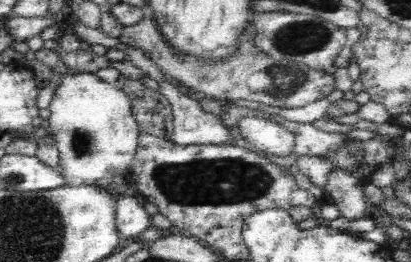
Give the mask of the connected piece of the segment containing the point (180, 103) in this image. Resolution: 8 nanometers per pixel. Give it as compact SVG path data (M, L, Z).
M81 21L73 25L71 33L77 35L81 41L91 43L91 45L103 45L103 47L107 47L107 49L109 49L109 47L117 47L117 49L125 51L127 57L129 57L129 61L131 61L135 67L139 67L143 73L147 73L147 77L157 79L157 83L159 83L159 87L161 87L159 91L169 99L169 103L173 103L175 131L171 133L169 139L171 139L175 145L183 145L183 147L189 147L189 145L221 145L221 143L229 143L229 145L231 145L231 133L229 133L229 129L225 127L225 123L223 123L217 115L213 115L213 113L205 113L203 107L199 105L197 95L185 91L185 89L181 87L181 83L177 83L177 81L175 81L175 83L165 81L165 73L161 71L161 67L157 67L157 65L147 57L147 53L145 53L143 49L127 47L127 45L123 45L119 39L111 39L103 29L89 29L89 27L85 27Z

